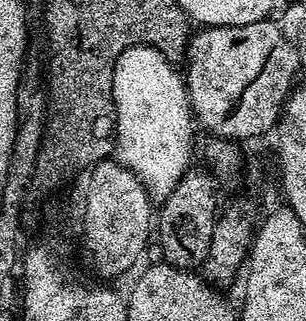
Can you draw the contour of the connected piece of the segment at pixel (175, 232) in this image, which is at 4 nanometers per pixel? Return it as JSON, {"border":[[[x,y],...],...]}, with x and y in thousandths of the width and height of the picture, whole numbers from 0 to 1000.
{"border":[[[618,523],[608,533],[601,555],[523,632],[507,679],[507,741],[526,751],[523,801],[588,841],[641,844],[663,810],[676,810],[676,773],[690,773],[690,735],[709,695],[716,639],[709,592],[696,583],[699,558],[660,530]]]}

